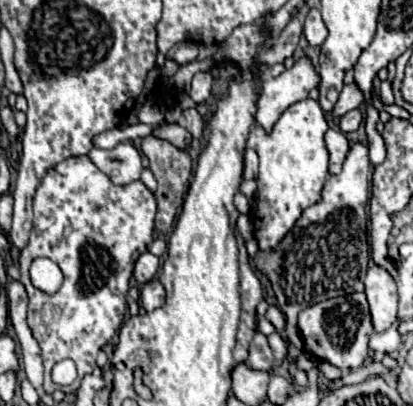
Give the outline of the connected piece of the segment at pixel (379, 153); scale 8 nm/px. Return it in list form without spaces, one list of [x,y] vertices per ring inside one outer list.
[[[370,109],[370,119],[366,119],[366,135],[368,135],[368,149],[370,149],[370,163],[380,165],[386,159],[386,147],[382,135],[376,129],[378,123],[378,109]]]

